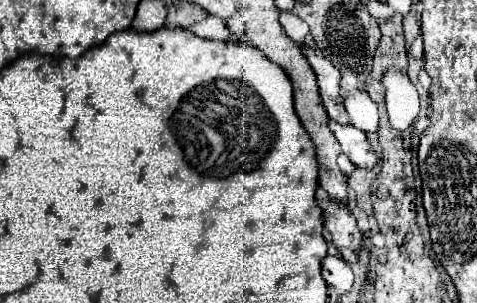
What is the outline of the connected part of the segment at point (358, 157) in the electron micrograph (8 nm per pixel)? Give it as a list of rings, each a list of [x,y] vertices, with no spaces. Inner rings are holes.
[[[329,119],[329,129],[337,137],[343,153],[351,159],[351,163],[359,167],[373,167],[377,163],[377,153],[371,149],[365,133],[355,125],[339,125]]]

